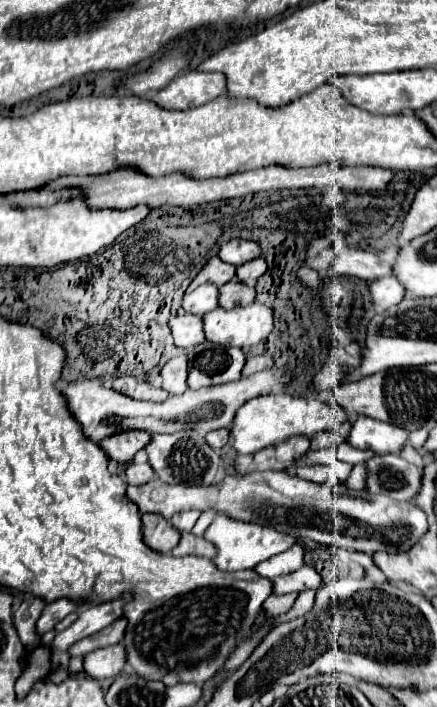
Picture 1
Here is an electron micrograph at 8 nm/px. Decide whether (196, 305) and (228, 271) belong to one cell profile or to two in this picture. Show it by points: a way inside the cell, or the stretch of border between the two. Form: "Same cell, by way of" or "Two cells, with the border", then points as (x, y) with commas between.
Two cells, with the border (187, 292), (192, 292), (194, 289), (197, 289), (200, 285), (206, 283), (214, 284), (216, 287), (219, 288)

